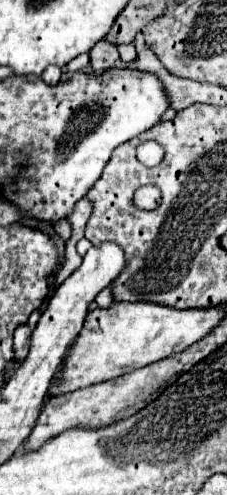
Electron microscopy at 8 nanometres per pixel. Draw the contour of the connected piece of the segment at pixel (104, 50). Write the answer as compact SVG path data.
M105 39L95 43L95 47L89 51L91 55L91 69L95 73L103 73L103 71L109 71L111 67L115 67L119 63L119 53L117 53L117 47L107 43Z

